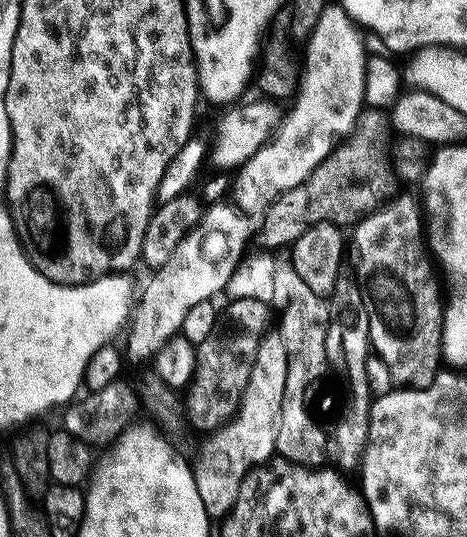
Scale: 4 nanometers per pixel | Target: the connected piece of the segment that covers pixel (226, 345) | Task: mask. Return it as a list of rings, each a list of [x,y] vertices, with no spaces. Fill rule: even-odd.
[[[255,298],[230,299],[225,312],[220,313],[219,319],[209,335],[202,335],[200,341],[205,343],[205,348],[199,344],[196,345],[197,365],[194,367],[192,383],[188,387],[187,394],[183,403],[185,411],[191,417],[191,424],[198,428],[204,434],[213,434],[225,427],[225,425],[237,415],[237,409],[243,398],[244,388],[251,378],[251,370],[255,366],[257,357],[257,348],[261,345],[263,337],[270,331],[269,304],[259,302]]]

